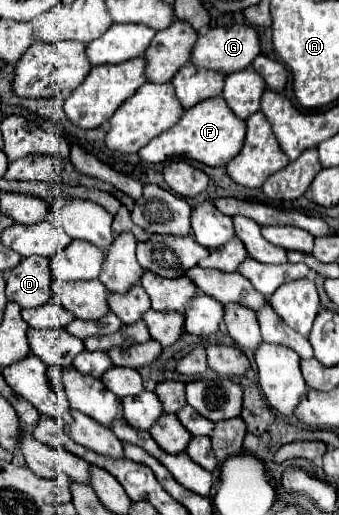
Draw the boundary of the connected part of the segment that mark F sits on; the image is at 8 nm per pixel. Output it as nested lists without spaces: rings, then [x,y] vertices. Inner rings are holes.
[[[222,97],[200,101],[196,107],[186,109],[182,119],[162,135],[144,145],[138,155],[148,163],[164,163],[168,159],[188,159],[210,167],[222,167],[240,151],[246,135],[246,121],[236,117]]]

